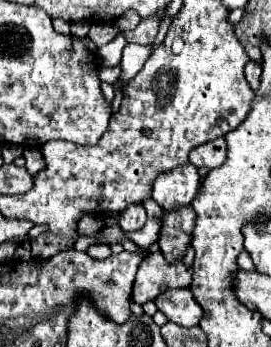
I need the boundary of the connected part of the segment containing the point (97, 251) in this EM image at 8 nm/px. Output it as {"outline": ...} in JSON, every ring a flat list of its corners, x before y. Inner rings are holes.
{"outline":[[93,244,93,246,89,246,87,254,89,254,91,258,105,260,105,258,109,258,109,256,111,256,111,248,109,248,107,244]]}

